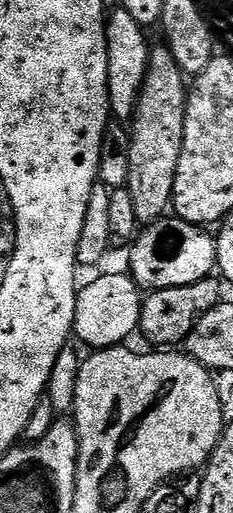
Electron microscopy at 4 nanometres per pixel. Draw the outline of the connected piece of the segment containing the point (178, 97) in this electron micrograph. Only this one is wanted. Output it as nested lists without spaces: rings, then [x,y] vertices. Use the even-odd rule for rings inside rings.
[[[161,46],[161,48],[153,47],[148,54],[148,77],[144,80],[144,85],[140,91],[140,98],[136,101],[136,110],[130,121],[130,142],[129,142],[129,178],[127,183],[128,193],[130,198],[134,198],[134,214],[137,221],[141,225],[147,226],[149,224],[156,223],[169,211],[172,203],[172,191],[174,190],[174,178],[176,177],[176,171],[178,170],[178,158],[182,154],[182,142],[184,141],[184,123],[186,122],[186,114],[188,113],[188,93],[190,91],[189,85],[186,83],[186,76],[181,72],[178,63],[174,60],[174,55],[171,54],[171,50],[167,46]]]

